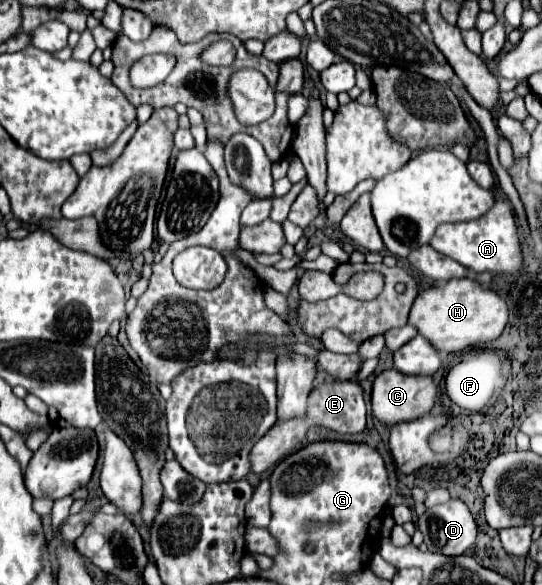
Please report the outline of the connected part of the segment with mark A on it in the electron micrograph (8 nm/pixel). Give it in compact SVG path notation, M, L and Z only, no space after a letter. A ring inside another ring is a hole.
M499 199L489 213L475 221L463 221L463 223L445 223L439 225L435 231L433 239L429 245L459 261L463 267L467 267L473 273L507 273L513 275L523 267L523 253L521 253L521 243L519 243L519 233L517 233L517 223L511 211L511 205L503 199Z

